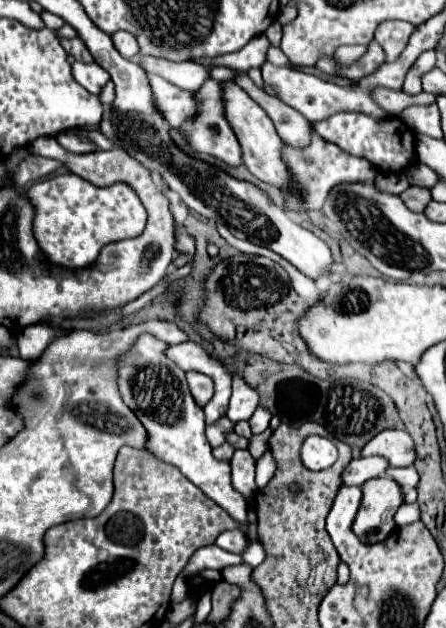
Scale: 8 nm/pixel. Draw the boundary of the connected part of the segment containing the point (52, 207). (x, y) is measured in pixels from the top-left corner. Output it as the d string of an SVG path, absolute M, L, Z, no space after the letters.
M63 173L31 185L25 195L35 207L33 235L41 253L51 265L69 271L91 267L107 243L137 237L147 222L147 213L138 196L123 183L101 189L75 173Z

